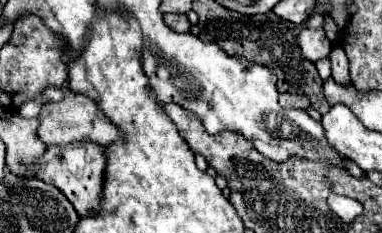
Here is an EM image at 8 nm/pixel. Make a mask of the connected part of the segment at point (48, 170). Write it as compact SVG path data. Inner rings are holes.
M73 143L73 145L51 145L43 151L41 157L33 159L29 167L37 169L39 179L53 183L75 207L81 217L89 217L101 207L101 191L105 181L105 167L107 167L107 153L97 143Z

